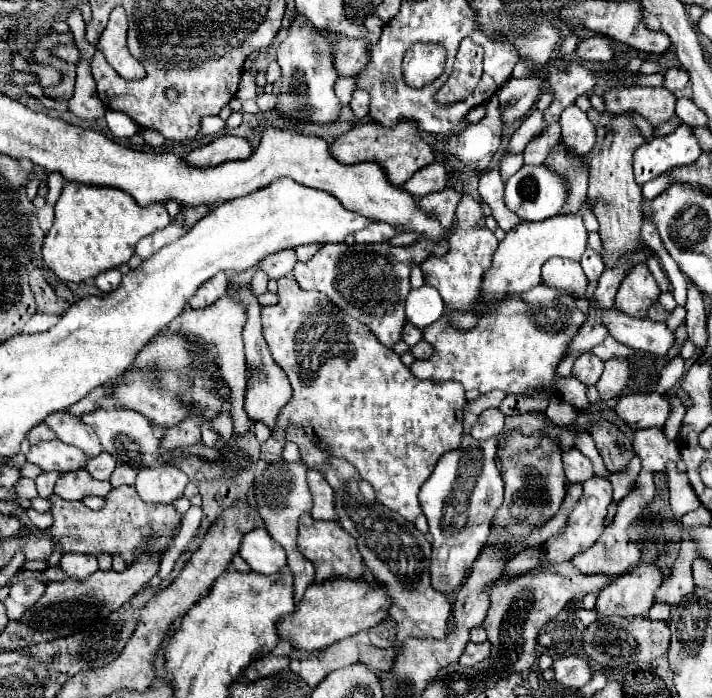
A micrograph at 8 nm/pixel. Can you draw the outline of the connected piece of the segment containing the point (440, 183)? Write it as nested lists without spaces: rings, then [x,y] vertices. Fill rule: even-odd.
[[[438,162],[434,164],[428,164],[424,168],[420,168],[406,184],[404,184],[404,190],[408,190],[414,198],[422,198],[430,192],[440,192],[444,190],[446,186],[446,180],[448,180],[448,174],[446,174],[446,168]]]

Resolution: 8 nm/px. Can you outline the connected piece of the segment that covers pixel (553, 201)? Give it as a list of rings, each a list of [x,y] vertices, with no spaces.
[[[522,166],[508,182],[504,190],[504,202],[506,206],[522,220],[526,222],[538,222],[552,218],[560,212],[562,204],[566,202],[566,180],[560,174],[554,174],[552,170],[546,170],[544,166]]]

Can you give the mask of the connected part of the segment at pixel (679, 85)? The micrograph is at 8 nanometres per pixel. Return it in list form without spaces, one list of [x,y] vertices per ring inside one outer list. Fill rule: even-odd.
[[[670,68],[664,72],[664,88],[668,88],[670,92],[678,92],[682,90],[686,84],[690,82],[688,78],[688,72],[682,70],[682,68]]]

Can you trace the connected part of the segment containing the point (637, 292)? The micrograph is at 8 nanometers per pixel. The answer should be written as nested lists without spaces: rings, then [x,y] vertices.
[[[636,264],[632,272],[624,278],[616,294],[616,308],[628,316],[646,316],[648,308],[658,300],[660,290],[650,274],[648,266]]]

